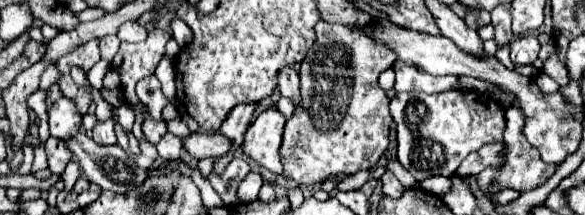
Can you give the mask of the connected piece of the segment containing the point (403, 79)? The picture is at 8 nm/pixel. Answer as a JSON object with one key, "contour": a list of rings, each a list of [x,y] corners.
{"contour":[[[396,59],[392,69],[396,73],[396,83],[394,83],[396,91],[424,91],[424,93],[438,93],[440,91],[442,93],[442,91],[450,91],[450,89],[460,87],[458,77],[454,77],[454,75],[434,77],[410,61]]]}

